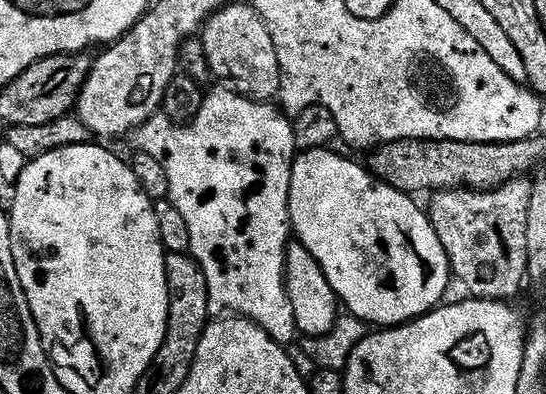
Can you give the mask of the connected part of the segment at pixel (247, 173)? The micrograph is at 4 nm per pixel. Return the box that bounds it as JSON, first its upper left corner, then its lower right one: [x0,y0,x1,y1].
[135,99,298,347]

